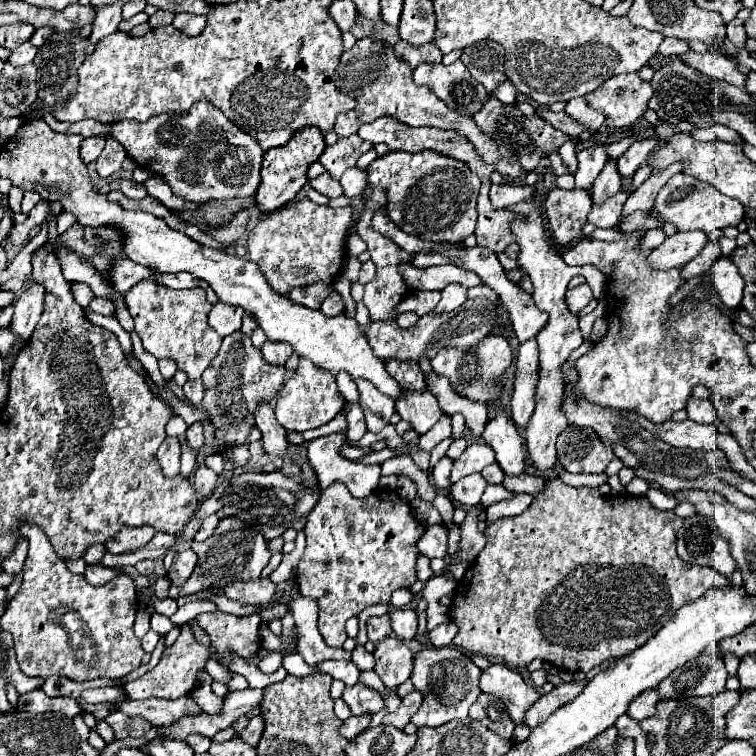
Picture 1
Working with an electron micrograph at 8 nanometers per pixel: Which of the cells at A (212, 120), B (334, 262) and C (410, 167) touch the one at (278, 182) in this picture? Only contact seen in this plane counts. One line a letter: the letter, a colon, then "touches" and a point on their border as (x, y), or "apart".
A: touches (260, 173)
B: touches (280, 207)
C: apart

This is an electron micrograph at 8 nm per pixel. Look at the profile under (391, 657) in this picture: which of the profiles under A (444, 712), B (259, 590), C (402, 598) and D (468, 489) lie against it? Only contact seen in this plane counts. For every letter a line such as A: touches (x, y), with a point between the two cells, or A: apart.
A: touches (412, 666)
B: apart
C: apart
D: apart

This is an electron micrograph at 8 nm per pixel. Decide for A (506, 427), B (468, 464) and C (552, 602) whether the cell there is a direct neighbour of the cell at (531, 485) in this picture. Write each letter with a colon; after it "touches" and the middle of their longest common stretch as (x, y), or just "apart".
A: touches (515, 476)
B: apart
C: touches (545, 487)

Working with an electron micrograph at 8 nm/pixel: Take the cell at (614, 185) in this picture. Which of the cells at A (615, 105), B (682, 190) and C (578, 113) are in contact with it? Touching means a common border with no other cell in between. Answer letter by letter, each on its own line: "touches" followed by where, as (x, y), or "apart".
A: apart
B: apart
C: apart

